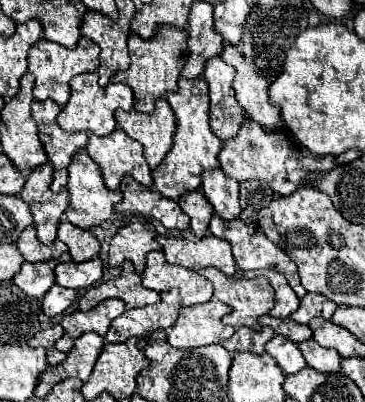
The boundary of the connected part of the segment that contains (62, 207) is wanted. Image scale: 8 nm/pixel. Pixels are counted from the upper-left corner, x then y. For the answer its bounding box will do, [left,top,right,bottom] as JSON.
[21,162,69,244]

